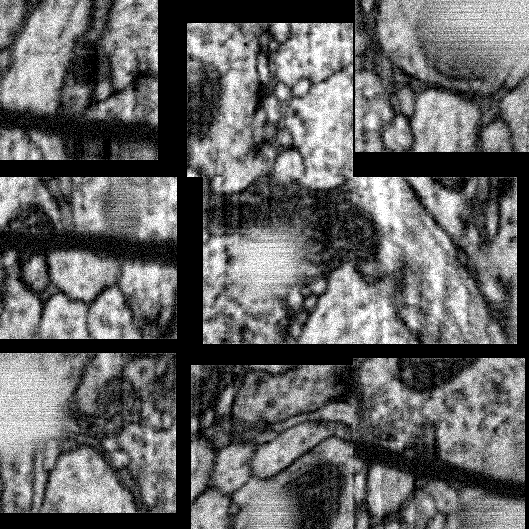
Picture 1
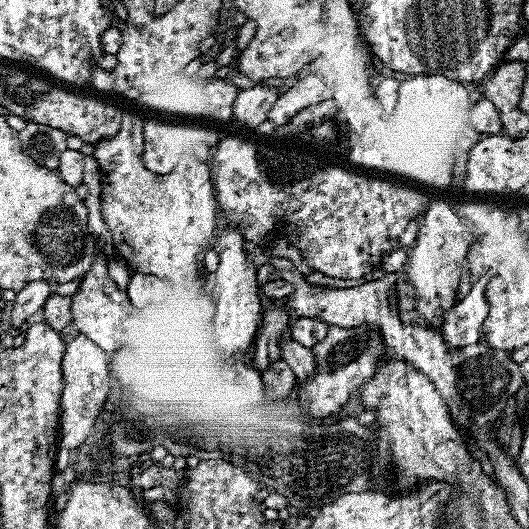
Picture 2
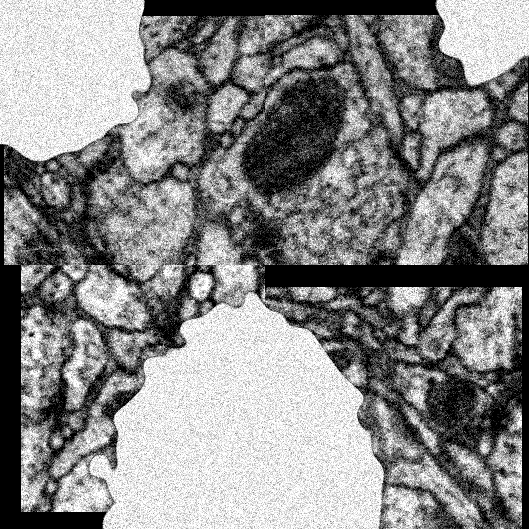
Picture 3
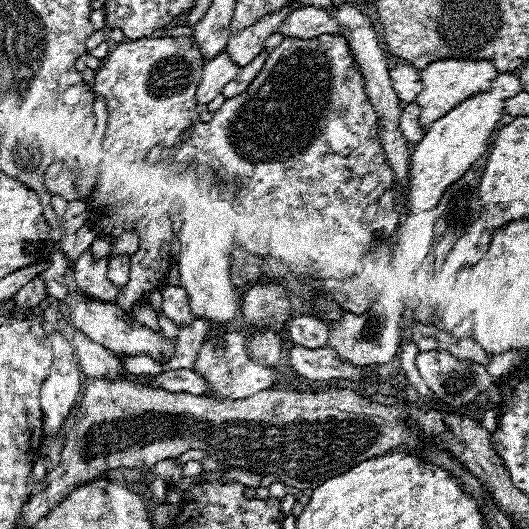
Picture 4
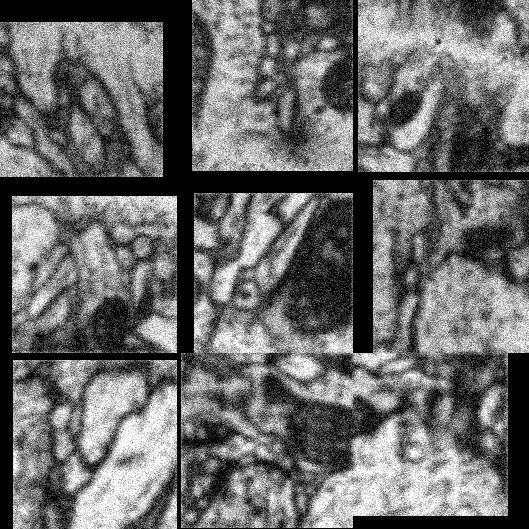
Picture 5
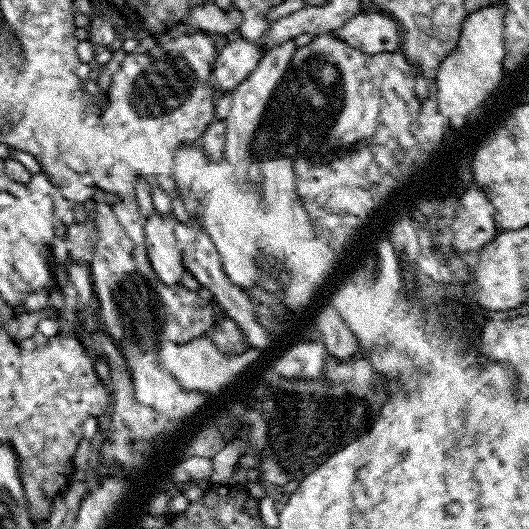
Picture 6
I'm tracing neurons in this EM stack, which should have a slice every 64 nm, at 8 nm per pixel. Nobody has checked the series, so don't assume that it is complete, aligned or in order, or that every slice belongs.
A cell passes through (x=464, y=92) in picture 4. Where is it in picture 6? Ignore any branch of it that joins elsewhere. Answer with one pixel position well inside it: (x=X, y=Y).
(x=470, y=74)

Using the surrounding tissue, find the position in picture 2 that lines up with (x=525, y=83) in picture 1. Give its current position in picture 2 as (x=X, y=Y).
(x=508, y=74)

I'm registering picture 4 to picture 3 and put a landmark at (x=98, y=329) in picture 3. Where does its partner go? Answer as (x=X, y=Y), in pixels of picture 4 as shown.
(x=71, y=343)

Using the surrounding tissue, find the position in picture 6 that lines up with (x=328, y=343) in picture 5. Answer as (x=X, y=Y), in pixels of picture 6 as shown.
(x=329, y=180)

